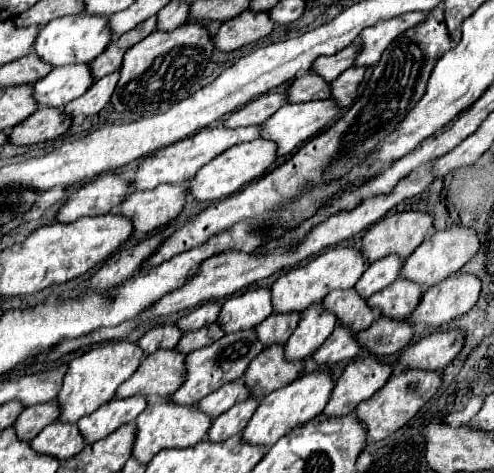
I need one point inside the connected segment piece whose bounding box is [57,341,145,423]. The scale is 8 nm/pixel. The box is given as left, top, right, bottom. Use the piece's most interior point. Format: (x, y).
(92, 379)

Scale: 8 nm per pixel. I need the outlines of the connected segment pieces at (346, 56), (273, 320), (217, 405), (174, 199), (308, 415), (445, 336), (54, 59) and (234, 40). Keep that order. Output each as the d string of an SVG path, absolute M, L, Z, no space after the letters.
M349 45L349 47L341 49L339 53L331 55L331 57L319 57L319 59L313 63L311 71L317 73L317 75L321 75L325 81L331 83L331 81L337 79L345 69L349 69L349 67L353 65L355 57L357 57L357 47L355 47L355 45Z
M293 311L293 315L269 315L263 323L259 323L255 329L259 333L259 341L263 341L265 345L273 345L273 343L285 343L295 327L299 323L299 313Z
M235 379L231 383L221 385L217 391L209 393L201 403L199 409L207 415L219 417L221 413L225 413L227 409L231 409L233 405L245 401L249 397L249 387L243 383L243 379Z
M159 185L151 191L135 191L127 195L119 203L117 213L131 219L133 233L151 233L175 221L183 211L185 199L187 191L183 185Z
M313 371L313 373L305 373L301 377L297 377L293 383L269 393L261 405L257 407L255 415L251 417L249 425L243 431L243 439L251 445L261 445L263 449L269 449L271 445L275 445L283 435L287 435L293 427L307 423L309 419L317 417L319 413L323 413L325 405L331 399L331 391L335 387L335 379L329 371Z
M445 329L431 335L425 335L417 343L409 345L401 357L399 363L403 369L443 369L447 367L463 349L465 333L461 329Z
M67 15L61 19L53 19L53 23L47 23L33 49L39 51L41 59L51 63L53 67L59 65L71 65L71 63L87 63L97 59L97 55L101 55L101 51L105 51L105 47L113 41L113 31L107 25L107 17L95 17L95 15Z
M243 11L241 15L225 21L217 35L213 37L213 45L221 51L233 51L243 45L249 45L273 31L273 21L269 19L269 11Z

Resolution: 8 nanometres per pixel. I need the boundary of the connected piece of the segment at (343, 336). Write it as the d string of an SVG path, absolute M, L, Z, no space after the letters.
M335 327L335 331L329 335L329 339L315 351L313 359L319 365L331 365L339 363L343 359L351 361L361 351L361 345L357 343L357 337L353 331L345 331L345 327Z

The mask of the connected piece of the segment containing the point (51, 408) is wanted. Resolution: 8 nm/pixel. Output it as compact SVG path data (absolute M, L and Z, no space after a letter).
M49 401L49 403L41 403L41 405L33 405L33 407L25 407L25 411L19 415L19 419L15 421L15 429L17 435L21 439L33 439L43 427L51 425L53 421L57 421L57 401Z

